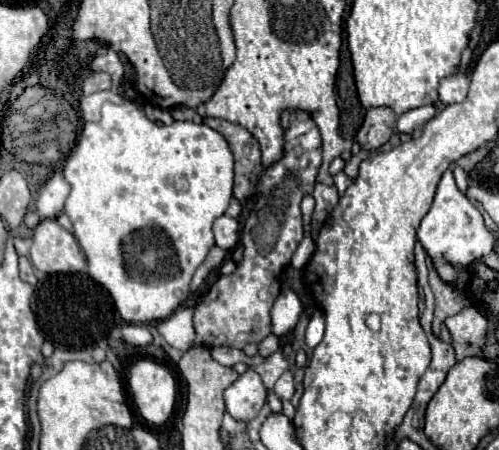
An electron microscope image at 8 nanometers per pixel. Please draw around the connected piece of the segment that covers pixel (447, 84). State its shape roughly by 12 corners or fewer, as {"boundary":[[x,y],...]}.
{"boundary":[[465,70],[445,76],[439,84],[443,104],[461,102],[467,96]]}

